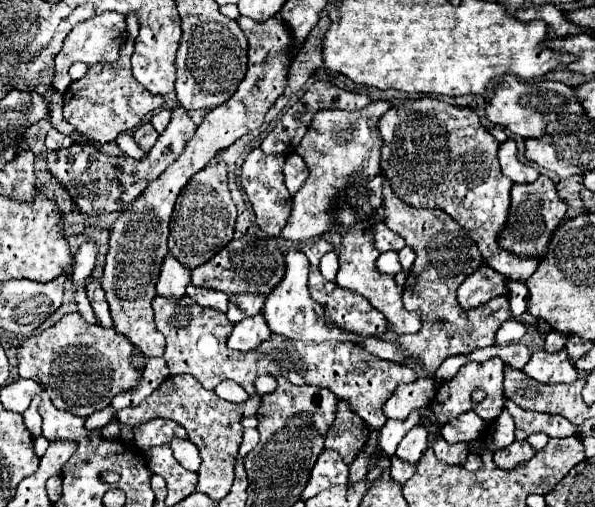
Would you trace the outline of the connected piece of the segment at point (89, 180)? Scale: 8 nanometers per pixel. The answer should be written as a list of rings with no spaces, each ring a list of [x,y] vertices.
[[[174,109],[168,129],[158,137],[156,145],[148,153],[148,159],[144,161],[134,161],[130,157],[108,157],[98,149],[92,149],[90,145],[72,145],[68,149],[48,151],[46,171],[60,179],[62,187],[68,191],[80,213],[100,215],[122,211],[146,189],[148,183],[158,179],[164,173],[164,169],[180,157],[192,133],[196,133],[194,121],[186,115],[184,109]]]

